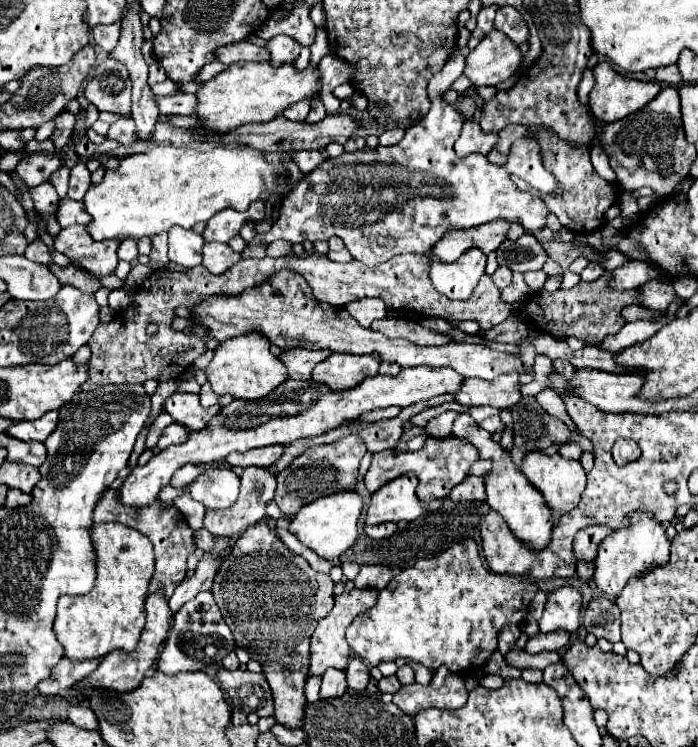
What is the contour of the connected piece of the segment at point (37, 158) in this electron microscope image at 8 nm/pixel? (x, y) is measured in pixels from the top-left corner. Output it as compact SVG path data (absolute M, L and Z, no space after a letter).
M30 153L16 165L14 173L24 181L28 189L48 181L48 177L62 165L62 155L38 155Z

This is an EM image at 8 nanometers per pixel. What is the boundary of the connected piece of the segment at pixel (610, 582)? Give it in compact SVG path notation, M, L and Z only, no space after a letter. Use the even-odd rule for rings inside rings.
M632 513L630 517L632 525L628 529L618 529L612 533L612 537L604 539L598 549L596 557L596 573L594 573L594 583L606 595L608 599L616 599L624 585L632 577L642 577L644 573L666 565L670 557L670 541L666 537L666 531L660 523L652 521L652 515L648 513Z

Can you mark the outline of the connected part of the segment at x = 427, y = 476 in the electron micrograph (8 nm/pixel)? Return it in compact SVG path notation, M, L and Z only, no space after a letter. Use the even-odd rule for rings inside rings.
M428 437L424 447L418 451L396 453L394 449L386 449L386 451L374 453L372 465L364 477L364 485L370 493L374 493L388 481L392 481L400 475L406 475L406 473L414 473L418 477L416 495L420 501L430 501L430 499L438 499L438 497L444 499L444 497L448 497L452 487L458 485L468 475L468 469L474 461L478 461L478 449L472 443L460 441L456 437L446 437L446 439Z

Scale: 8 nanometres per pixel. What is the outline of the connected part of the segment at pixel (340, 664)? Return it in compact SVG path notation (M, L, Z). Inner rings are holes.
M352 589L340 597L336 597L336 603L334 603L334 609L328 617L324 617L314 635L312 635L312 645L310 645L310 673L308 677L312 675L322 675L326 669L340 669L344 671L348 667L348 659L350 659L350 649L348 649L348 643L346 643L346 627L350 625L350 621L354 621L358 615L366 613L372 605L376 605L376 597L378 597L378 591L376 589Z

